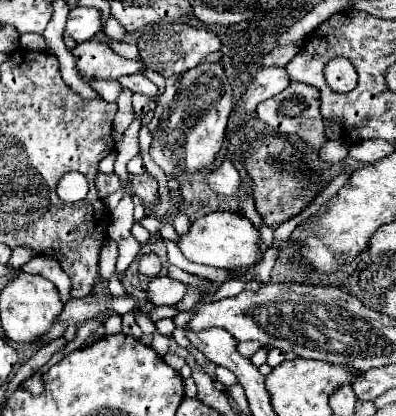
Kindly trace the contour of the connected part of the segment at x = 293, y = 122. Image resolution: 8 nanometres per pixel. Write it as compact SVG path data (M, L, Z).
M294 82L282 92L282 100L280 98L268 98L268 100L260 102L256 108L256 114L274 132L286 134L286 136L298 136L302 142L306 142L306 146L312 152L318 152L326 142L324 120L320 116L320 92L314 86Z

